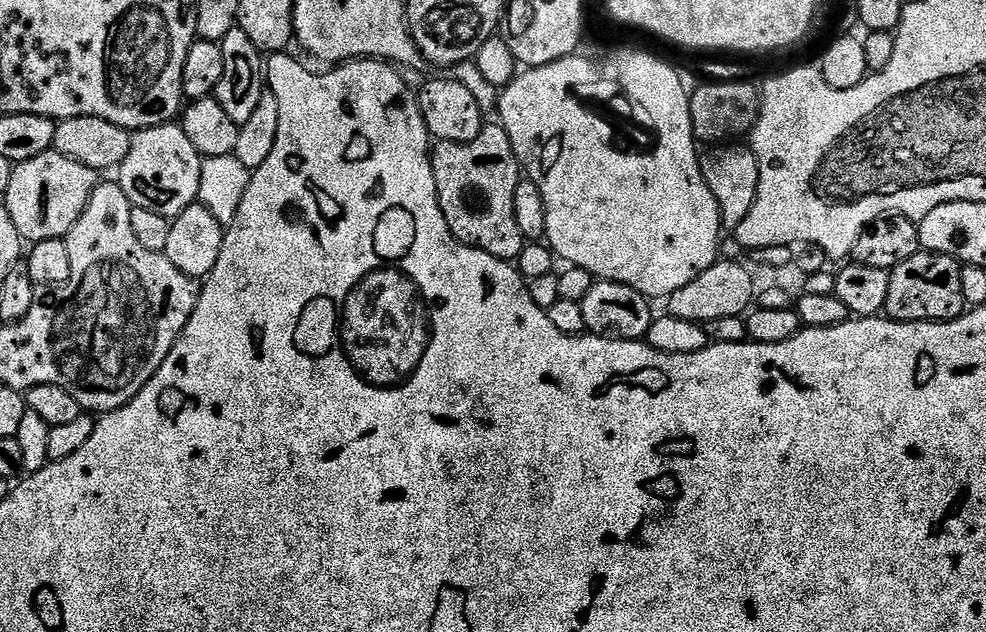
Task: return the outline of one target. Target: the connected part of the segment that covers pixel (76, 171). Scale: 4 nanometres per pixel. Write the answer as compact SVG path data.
M55 150L43 152L38 158L13 167L10 186L2 194L2 204L8 209L21 241L58 240L67 237L74 222L78 222L97 183L98 174L90 166L82 166L82 162L74 162Z

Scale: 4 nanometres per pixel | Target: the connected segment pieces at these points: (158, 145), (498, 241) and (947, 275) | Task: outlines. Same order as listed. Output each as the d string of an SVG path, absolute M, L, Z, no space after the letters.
M179 123L141 128L132 132L130 154L120 163L118 182L133 208L174 218L197 203L202 178L202 157L194 150Z
M489 123L478 138L465 144L439 141L430 155L440 209L456 239L499 260L515 261L526 243L514 218L514 190L520 185L522 169L504 127Z
M921 250L914 258L906 258L906 262L890 272L890 294L886 294L884 307L887 319L902 322L957 320L966 311L961 267L960 261L937 252Z

